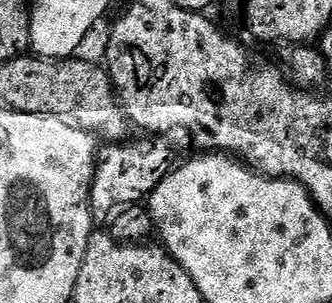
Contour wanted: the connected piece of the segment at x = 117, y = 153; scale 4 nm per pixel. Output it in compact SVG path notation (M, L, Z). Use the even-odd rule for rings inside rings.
M144 137L141 143L116 141L111 144L108 156L96 164L90 189L90 209L92 218L97 224L107 224L117 211L125 207L143 204L154 189L164 180L172 163L172 147L164 137ZM172 163L172 164L171 164Z

